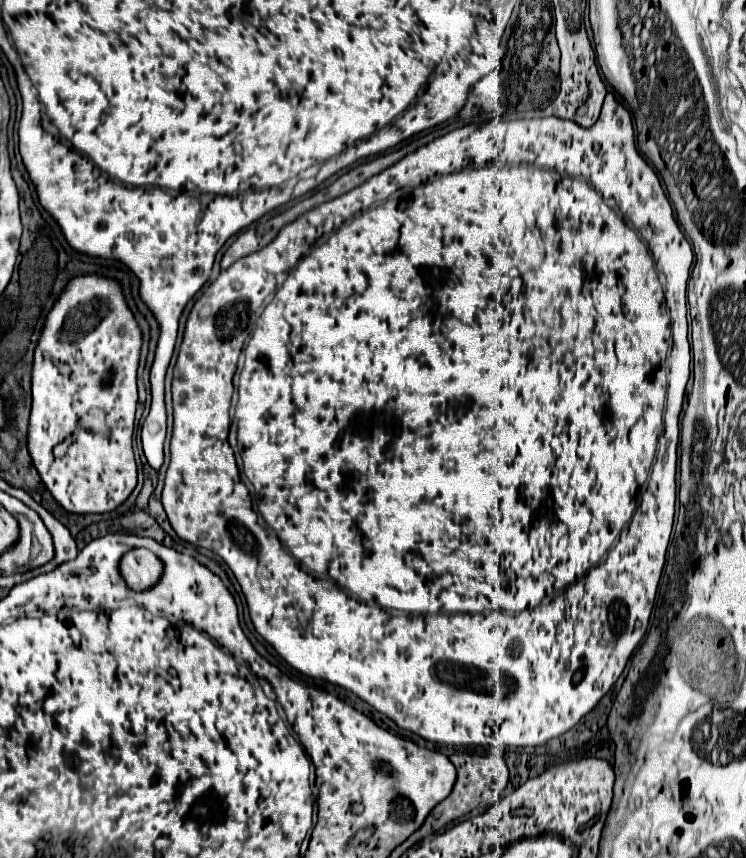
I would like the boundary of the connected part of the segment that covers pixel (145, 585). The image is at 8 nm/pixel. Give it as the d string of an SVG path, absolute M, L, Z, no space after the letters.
M133 548L121 558L119 572L131 590L143 592L153 588L157 580L161 580L163 564L147 548Z

